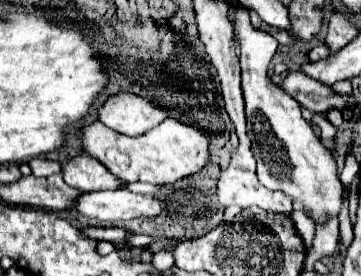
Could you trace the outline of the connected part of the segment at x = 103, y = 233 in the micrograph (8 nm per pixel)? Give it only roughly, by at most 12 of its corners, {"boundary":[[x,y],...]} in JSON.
{"boundary":[[83,229],[91,239],[111,241],[115,247],[123,245],[127,229]]}

